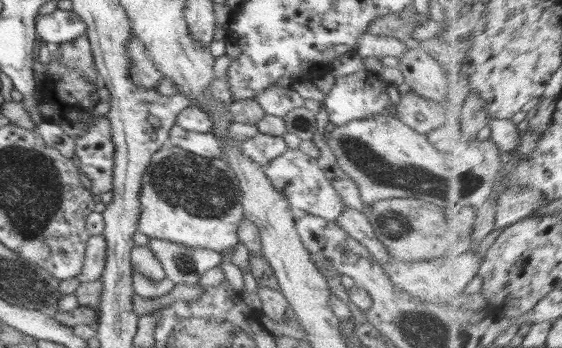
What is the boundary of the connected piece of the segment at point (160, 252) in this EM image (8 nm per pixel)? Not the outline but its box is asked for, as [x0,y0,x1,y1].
[147,239,221,286]

